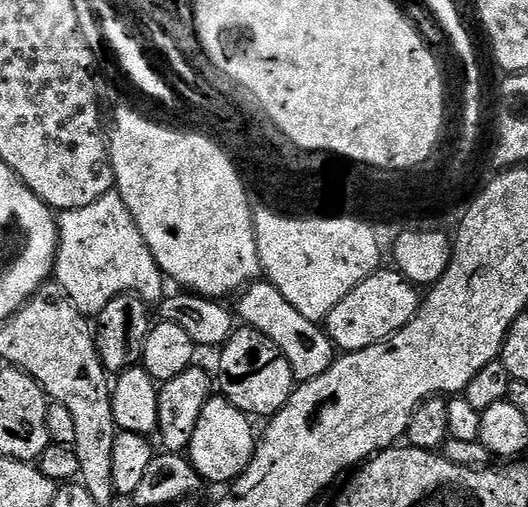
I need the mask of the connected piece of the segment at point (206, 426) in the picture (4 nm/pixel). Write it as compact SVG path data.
M219 394L206 402L202 418L198 418L198 430L194 430L192 445L187 450L201 481L228 486L240 477L256 450L258 436L256 432L252 433L252 424L245 412L237 410Z

